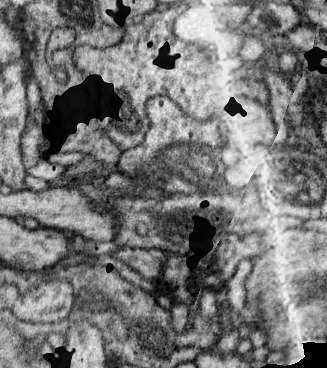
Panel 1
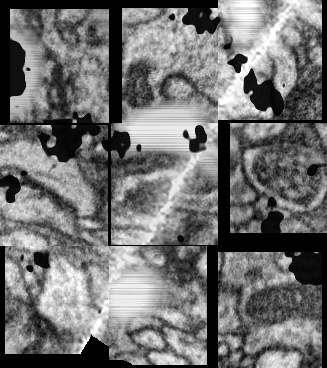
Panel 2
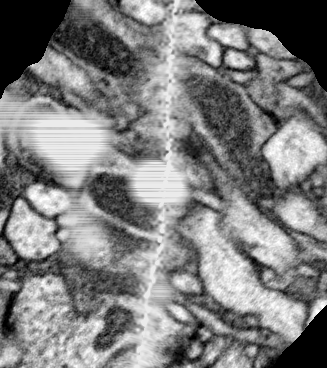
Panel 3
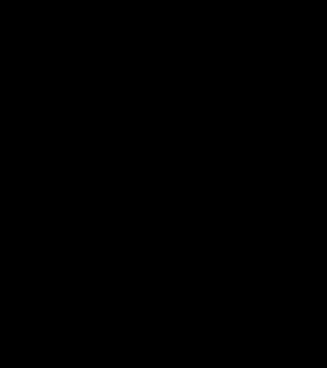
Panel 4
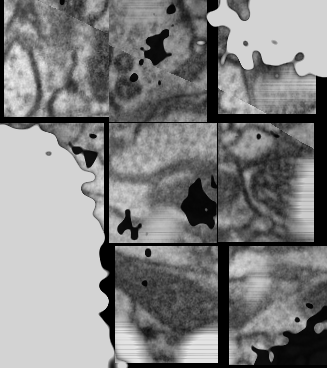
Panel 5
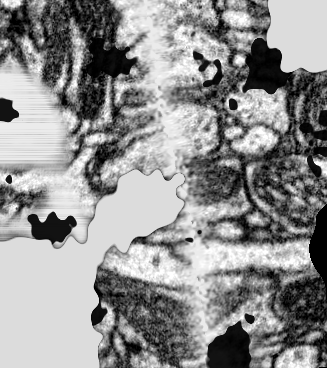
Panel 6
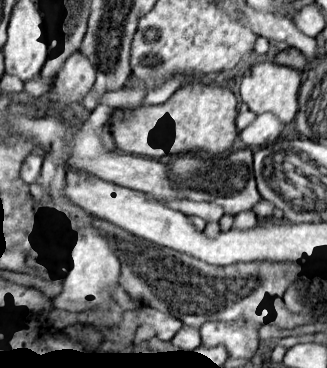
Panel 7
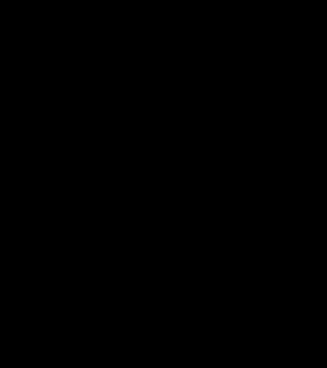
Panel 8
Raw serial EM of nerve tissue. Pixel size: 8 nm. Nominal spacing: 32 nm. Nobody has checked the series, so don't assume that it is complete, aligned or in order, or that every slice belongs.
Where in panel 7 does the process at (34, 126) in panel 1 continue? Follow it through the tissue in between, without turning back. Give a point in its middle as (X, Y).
(37, 88)

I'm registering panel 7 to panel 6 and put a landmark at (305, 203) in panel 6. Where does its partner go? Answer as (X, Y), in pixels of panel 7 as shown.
(306, 189)

